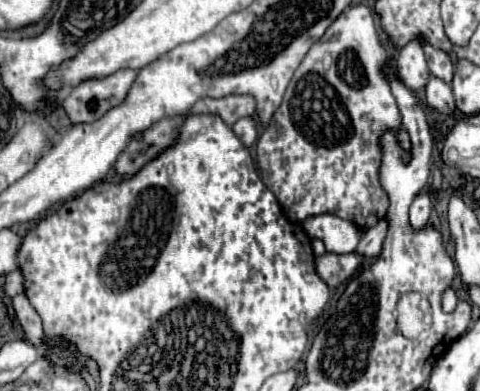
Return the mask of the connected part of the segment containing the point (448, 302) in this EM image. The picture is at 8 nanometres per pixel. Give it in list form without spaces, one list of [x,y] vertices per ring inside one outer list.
[[[449,288],[442,294],[442,308],[445,312],[452,312],[455,309],[457,302],[458,297],[453,289]]]

